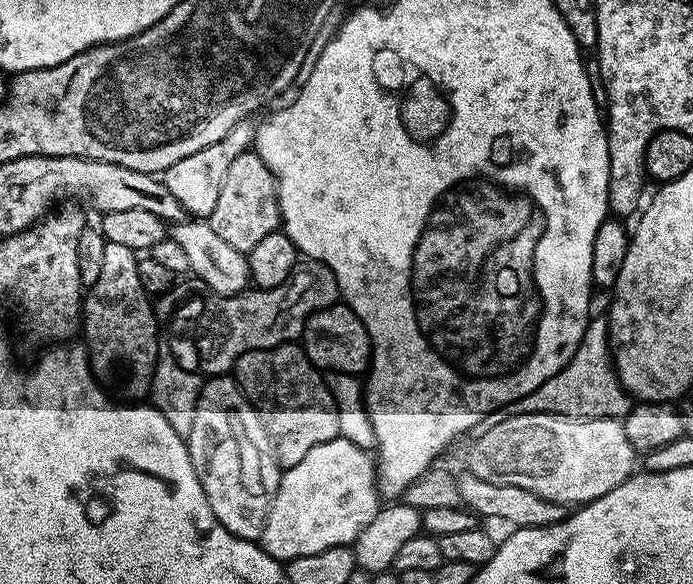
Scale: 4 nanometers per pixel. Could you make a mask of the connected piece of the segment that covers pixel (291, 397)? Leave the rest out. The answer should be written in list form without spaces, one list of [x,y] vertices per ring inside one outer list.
[[[299,343],[244,352],[236,360],[234,379],[260,415],[281,469],[298,466],[314,446],[340,436],[338,406],[328,389],[325,373],[310,362]]]

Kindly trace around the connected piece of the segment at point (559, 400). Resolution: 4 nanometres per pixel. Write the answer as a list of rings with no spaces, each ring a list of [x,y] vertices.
[[[589,319],[588,329],[574,354],[574,358],[558,374],[550,377],[538,390],[522,399],[515,400],[507,407],[491,412],[479,424],[481,432],[498,426],[506,417],[514,414],[532,412],[560,412],[563,416],[587,418],[590,416],[606,416],[609,418],[623,418],[627,416],[630,407],[630,397],[620,384],[616,376],[612,359],[612,345],[608,339],[607,319]]]

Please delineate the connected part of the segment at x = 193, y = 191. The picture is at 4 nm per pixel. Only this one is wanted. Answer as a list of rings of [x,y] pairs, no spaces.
[[[245,122],[234,126],[222,142],[214,142],[214,146],[206,146],[206,150],[198,150],[198,154],[189,154],[174,166],[170,166],[162,173],[162,179],[166,190],[182,202],[185,213],[192,218],[210,218],[214,214],[214,206],[218,206],[218,194],[222,191],[222,182],[226,182],[226,170],[238,154],[249,151],[256,139],[256,128],[251,123]]]

